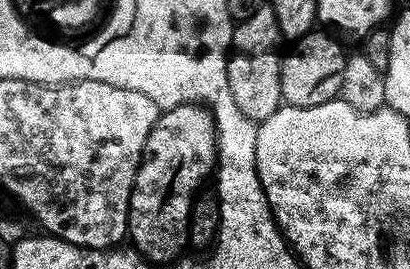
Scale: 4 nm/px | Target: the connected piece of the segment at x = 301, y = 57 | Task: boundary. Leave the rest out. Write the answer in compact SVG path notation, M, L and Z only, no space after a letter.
M312 31L292 42L293 49L281 59L281 99L295 107L319 107L319 103L338 100L343 83L343 67L347 49L344 49L332 32Z

